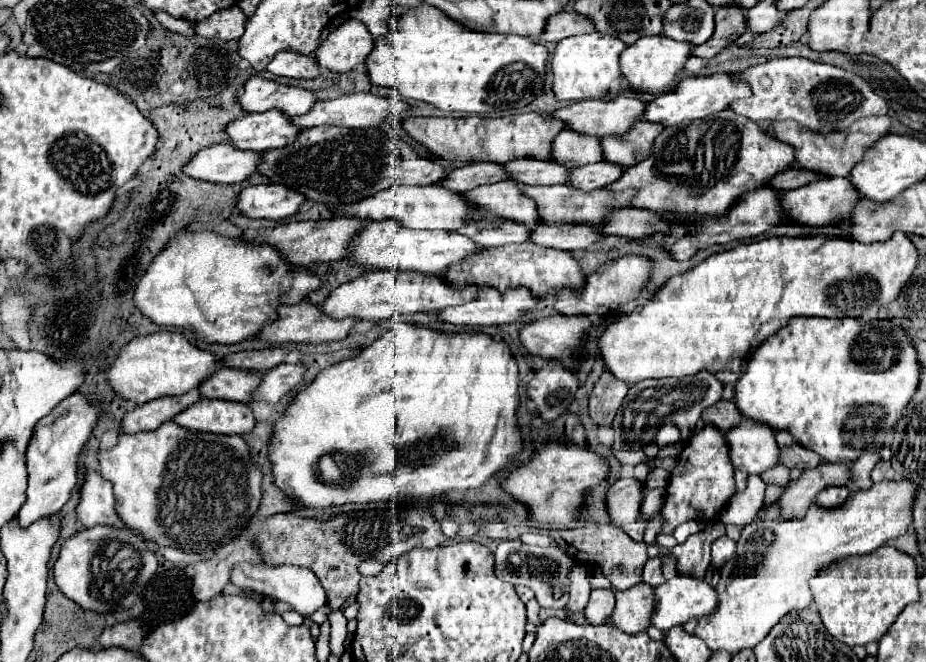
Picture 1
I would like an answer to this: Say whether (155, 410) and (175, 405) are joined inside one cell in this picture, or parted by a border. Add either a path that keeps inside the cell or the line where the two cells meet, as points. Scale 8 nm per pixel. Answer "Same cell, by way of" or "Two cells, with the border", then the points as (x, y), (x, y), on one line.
Same cell, by way of (165, 406)

